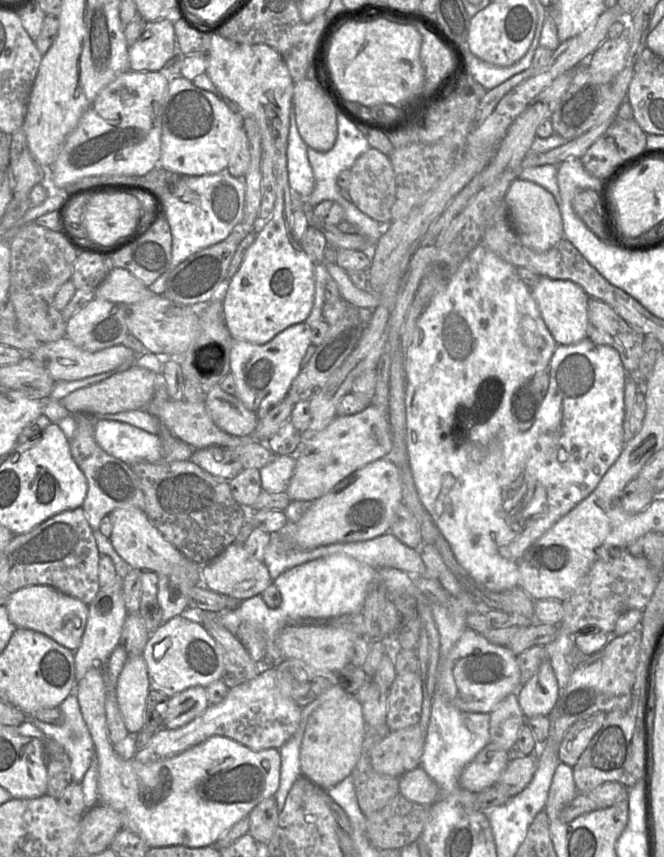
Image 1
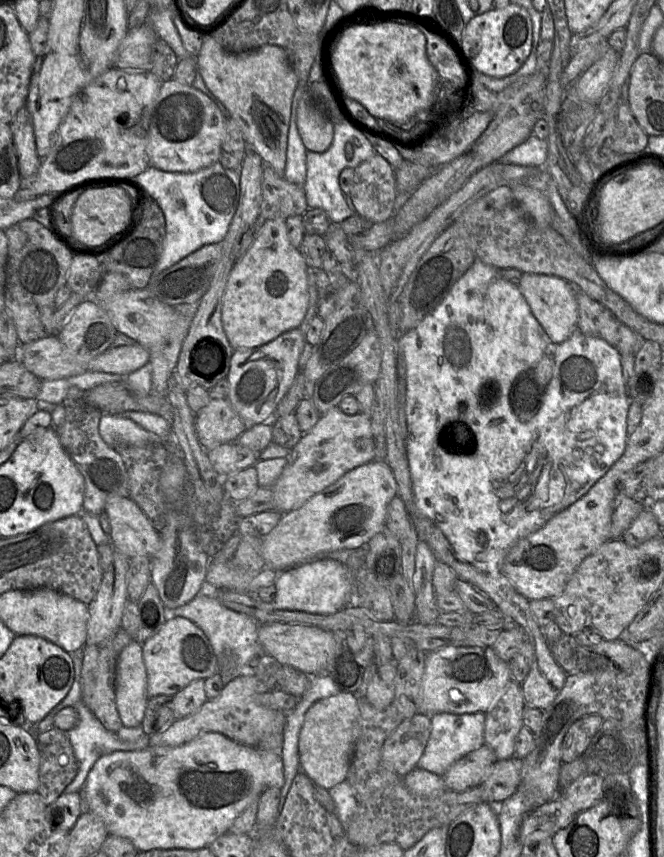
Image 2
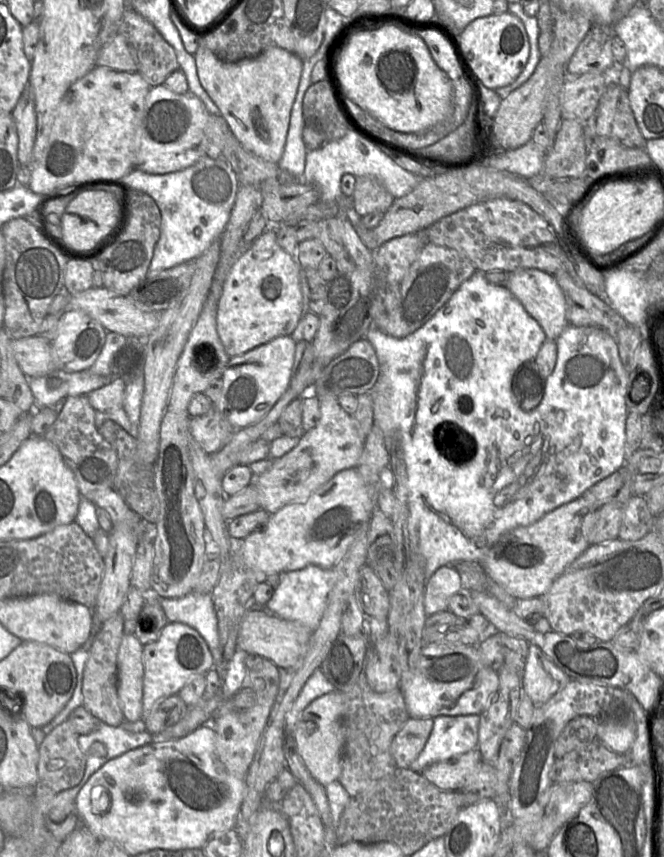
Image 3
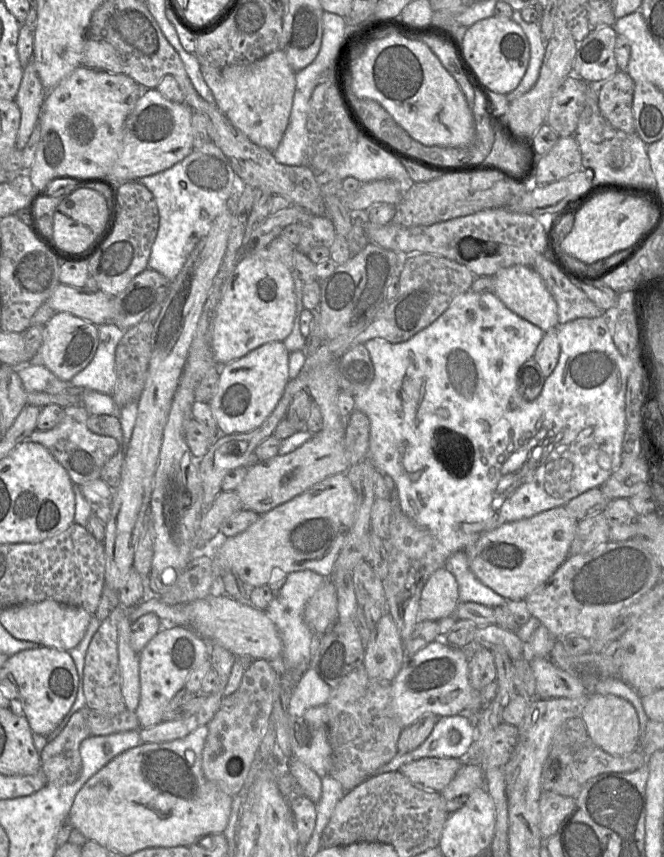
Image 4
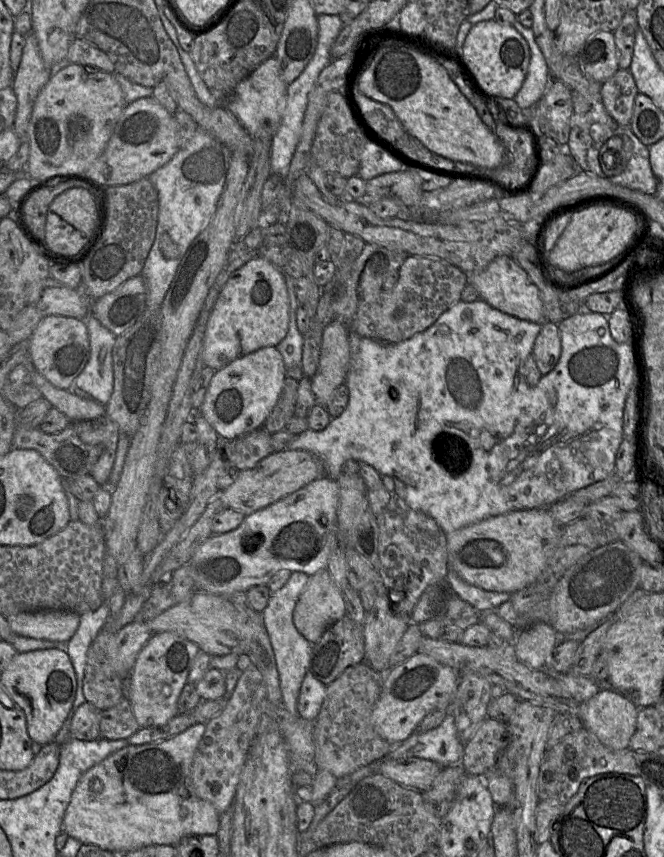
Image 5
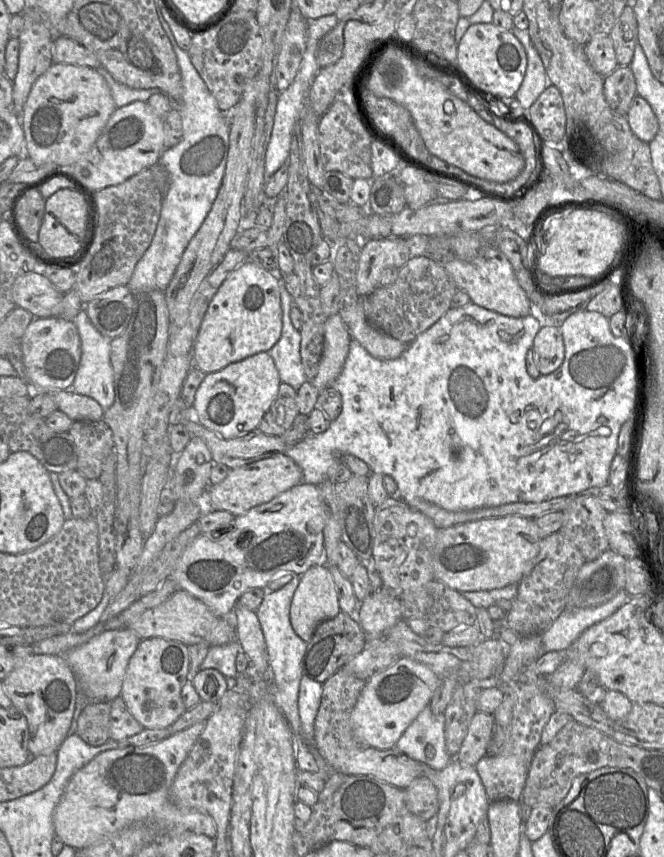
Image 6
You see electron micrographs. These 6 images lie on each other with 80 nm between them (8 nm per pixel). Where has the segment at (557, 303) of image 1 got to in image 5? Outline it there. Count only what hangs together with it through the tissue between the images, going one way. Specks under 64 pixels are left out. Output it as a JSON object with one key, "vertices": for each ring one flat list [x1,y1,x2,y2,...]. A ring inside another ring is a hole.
{"vertices":[[498,256,485,269,467,273,467,275,468,284,476,288,480,300,486,302,492,308,516,318,541,325,547,321,538,287,511,256]]}

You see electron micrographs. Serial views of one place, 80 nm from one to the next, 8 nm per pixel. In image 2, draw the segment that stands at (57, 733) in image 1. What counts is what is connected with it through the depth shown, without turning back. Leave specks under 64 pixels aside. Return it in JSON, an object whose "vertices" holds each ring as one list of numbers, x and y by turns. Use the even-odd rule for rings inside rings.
{"vertices":[[83,702,72,706,77,714,77,724,67,730,74,756,78,761,78,772,63,793,80,792,87,775,97,759,115,751,135,751,149,746,149,736,143,735,132,742,122,741,117,733,108,731]]}

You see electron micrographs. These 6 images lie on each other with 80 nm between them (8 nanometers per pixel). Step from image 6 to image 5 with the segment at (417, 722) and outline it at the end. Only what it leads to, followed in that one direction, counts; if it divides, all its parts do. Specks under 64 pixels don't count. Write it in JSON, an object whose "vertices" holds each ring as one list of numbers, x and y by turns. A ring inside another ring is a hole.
{"vertices":[[446,714,436,728,427,732,414,731,401,743,393,744,392,751,386,757,398,759,421,758,434,761,442,767,461,767,465,744,457,734,454,717]]}

